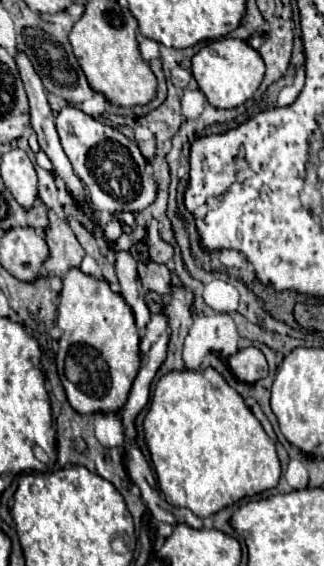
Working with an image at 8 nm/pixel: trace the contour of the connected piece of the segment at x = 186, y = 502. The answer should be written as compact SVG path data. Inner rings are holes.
M206 368L202 372L182 370L162 376L144 418L144 438L158 476L158 486L166 500L172 506L190 508L198 518L208 518L222 508L234 506L246 496L270 490L280 478L280 462L274 442L244 404L242 396L238 396L214 368Z

